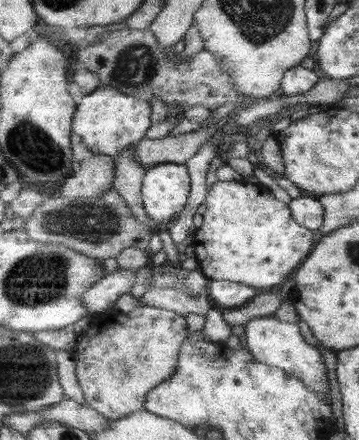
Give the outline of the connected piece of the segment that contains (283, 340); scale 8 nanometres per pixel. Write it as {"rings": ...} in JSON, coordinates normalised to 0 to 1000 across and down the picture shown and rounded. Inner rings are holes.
{"rings":[[[758,716],[702,727],[682,745],[688,791],[708,805],[713,818],[791,836],[797,845],[847,864],[897,905],[914,905],[925,895],[925,868],[914,855],[908,814],[886,789],[852,777],[852,768],[841,764],[836,748],[833,736],[783,732]]]}

